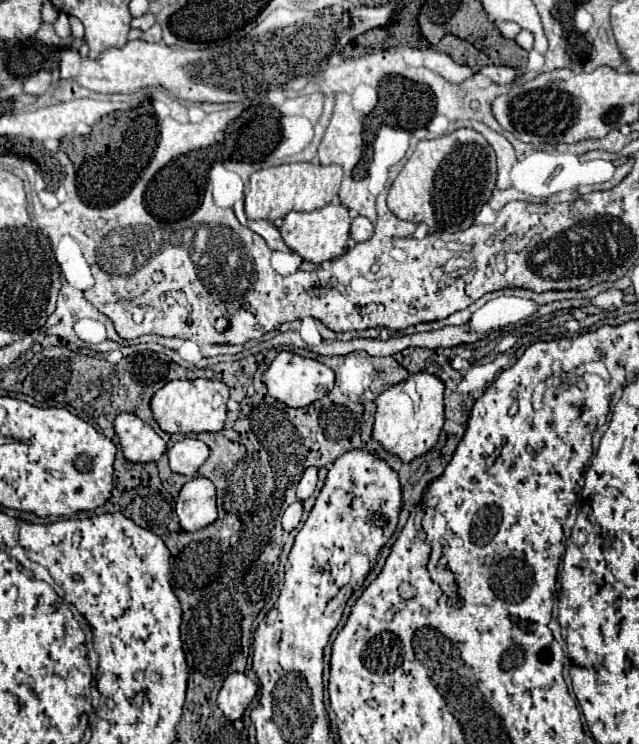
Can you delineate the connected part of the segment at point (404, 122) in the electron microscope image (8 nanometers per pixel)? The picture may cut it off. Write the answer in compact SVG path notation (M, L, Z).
M391 76L381 80L379 84L379 104L375 106L373 114L369 116L369 122L375 126L393 126L393 128L405 128L405 130L417 130L429 124L431 116L435 112L435 102L429 86L413 82L409 78Z

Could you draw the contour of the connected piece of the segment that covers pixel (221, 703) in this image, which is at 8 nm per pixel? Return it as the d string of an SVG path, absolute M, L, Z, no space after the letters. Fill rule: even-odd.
M233 672L225 678L219 698L217 698L217 706L221 708L223 716L227 720L239 720L245 712L245 708L251 704L251 700L257 694L257 684L247 678L245 674Z

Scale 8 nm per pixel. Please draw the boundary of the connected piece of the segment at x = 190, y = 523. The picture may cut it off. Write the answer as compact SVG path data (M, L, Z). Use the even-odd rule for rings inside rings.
M197 476L189 480L177 498L177 516L181 528L187 532L201 530L217 520L217 504L215 504L215 486L211 480Z

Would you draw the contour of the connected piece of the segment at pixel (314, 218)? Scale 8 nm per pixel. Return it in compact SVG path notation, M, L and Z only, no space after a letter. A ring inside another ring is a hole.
M327 204L313 212L289 212L279 230L281 230L285 244L293 252L301 254L303 260L321 264L321 262L341 256L345 252L347 240L349 240L349 228L351 228L349 210L343 204Z

